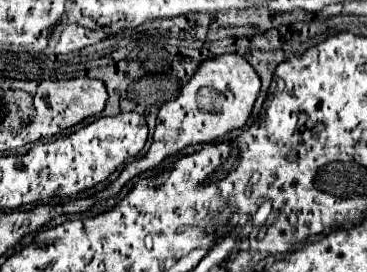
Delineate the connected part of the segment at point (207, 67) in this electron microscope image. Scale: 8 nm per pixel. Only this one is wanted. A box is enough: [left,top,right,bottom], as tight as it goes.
[49,55,261,217]

